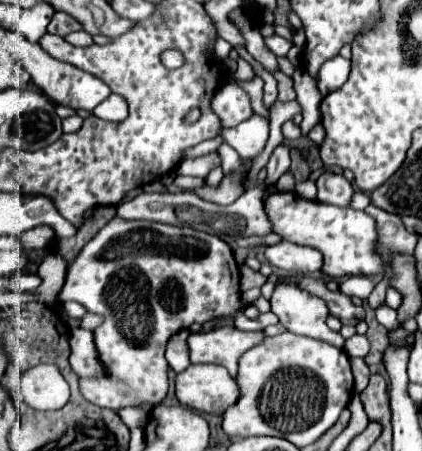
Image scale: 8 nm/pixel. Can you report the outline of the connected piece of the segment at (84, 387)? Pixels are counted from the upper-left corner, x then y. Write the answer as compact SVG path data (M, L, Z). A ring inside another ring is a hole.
M111 219L75 257L67 269L65 285L59 301L77 301L89 313L103 317L103 323L93 331L97 357L103 365L103 375L81 377L81 395L105 409L121 409L127 405L159 405L167 395L167 359L165 345L181 329L193 323L207 323L227 319L243 311L239 291L239 267L231 247L209 233L187 231L187 227L151 223L151 221L123 221Z

